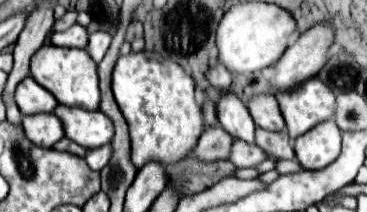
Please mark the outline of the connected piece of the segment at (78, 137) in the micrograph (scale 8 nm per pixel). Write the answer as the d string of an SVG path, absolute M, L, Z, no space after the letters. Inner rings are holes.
M58 105L54 115L60 117L66 137L86 149L96 149L104 143L110 143L114 137L112 121L100 111L84 111L80 107Z

